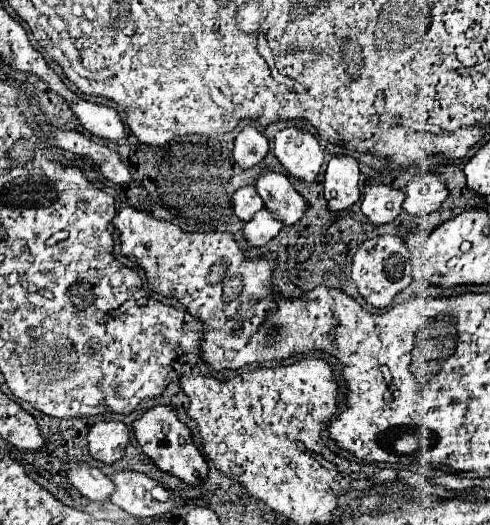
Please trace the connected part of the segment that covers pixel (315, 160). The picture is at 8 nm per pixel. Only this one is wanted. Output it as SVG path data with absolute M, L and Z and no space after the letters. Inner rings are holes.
M287 126L275 136L275 156L289 176L313 182L323 164L323 152L317 138L297 126Z

